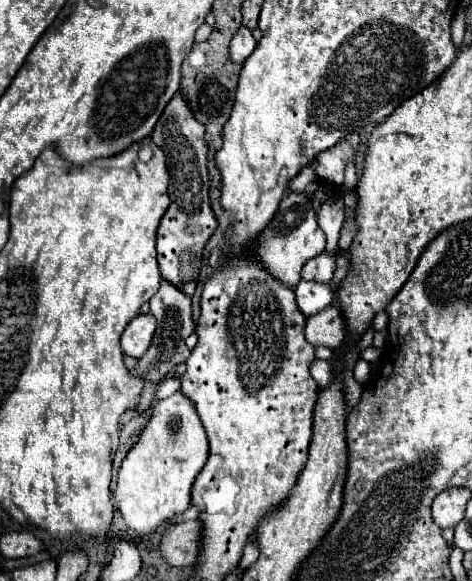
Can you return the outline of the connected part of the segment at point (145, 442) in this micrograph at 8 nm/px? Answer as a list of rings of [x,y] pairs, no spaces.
[[[176,390],[170,398],[160,400],[152,410],[148,424],[122,460],[114,502],[126,524],[140,534],[154,532],[162,522],[188,508],[194,476],[208,460],[208,440],[196,408],[186,394]]]

